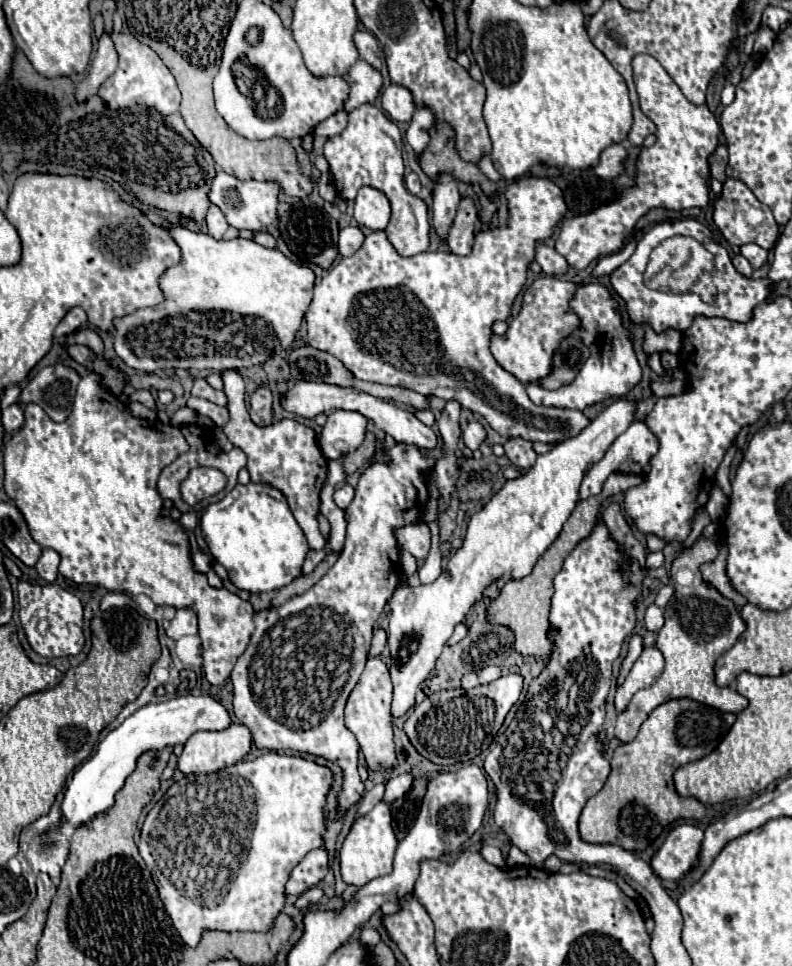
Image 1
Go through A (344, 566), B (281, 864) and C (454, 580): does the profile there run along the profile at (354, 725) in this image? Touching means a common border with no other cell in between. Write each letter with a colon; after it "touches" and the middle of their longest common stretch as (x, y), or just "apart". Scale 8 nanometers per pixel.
A: touches (346, 703)
B: apart
C: touches (392, 689)

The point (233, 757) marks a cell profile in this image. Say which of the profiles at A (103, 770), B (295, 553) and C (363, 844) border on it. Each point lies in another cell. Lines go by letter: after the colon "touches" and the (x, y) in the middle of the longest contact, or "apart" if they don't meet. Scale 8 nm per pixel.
A: touches (208, 730)
B: apart
C: apart

